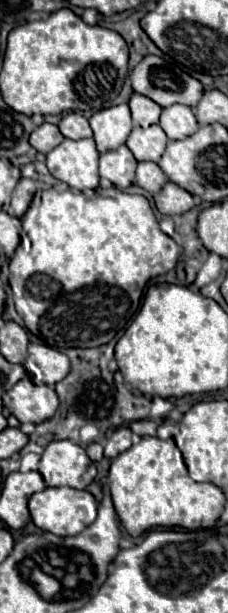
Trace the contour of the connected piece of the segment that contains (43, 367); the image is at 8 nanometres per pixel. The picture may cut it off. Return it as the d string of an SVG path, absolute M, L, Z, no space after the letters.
M31 342L28 346L28 356L23 365L36 385L46 382L48 386L54 386L56 382L64 380L66 374L70 372L68 356L50 348L45 343Z

